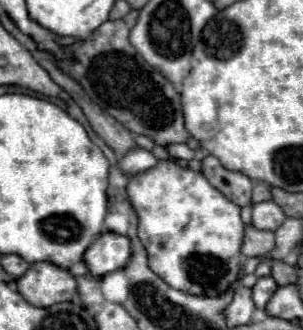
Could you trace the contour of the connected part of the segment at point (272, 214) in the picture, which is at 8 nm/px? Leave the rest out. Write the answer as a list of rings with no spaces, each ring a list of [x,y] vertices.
[[[273,200],[253,204],[253,226],[257,230],[277,230],[283,220],[285,214]]]

